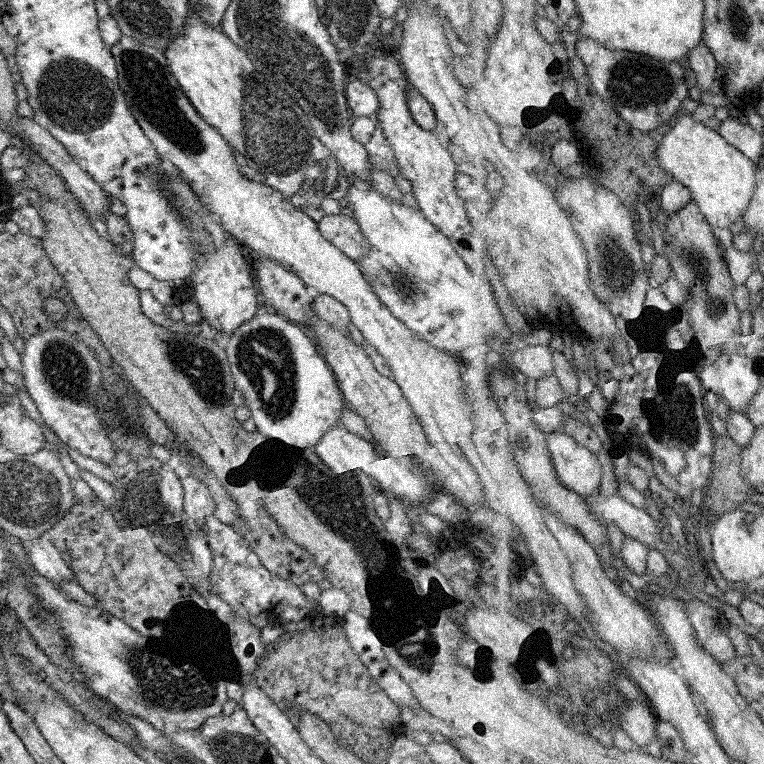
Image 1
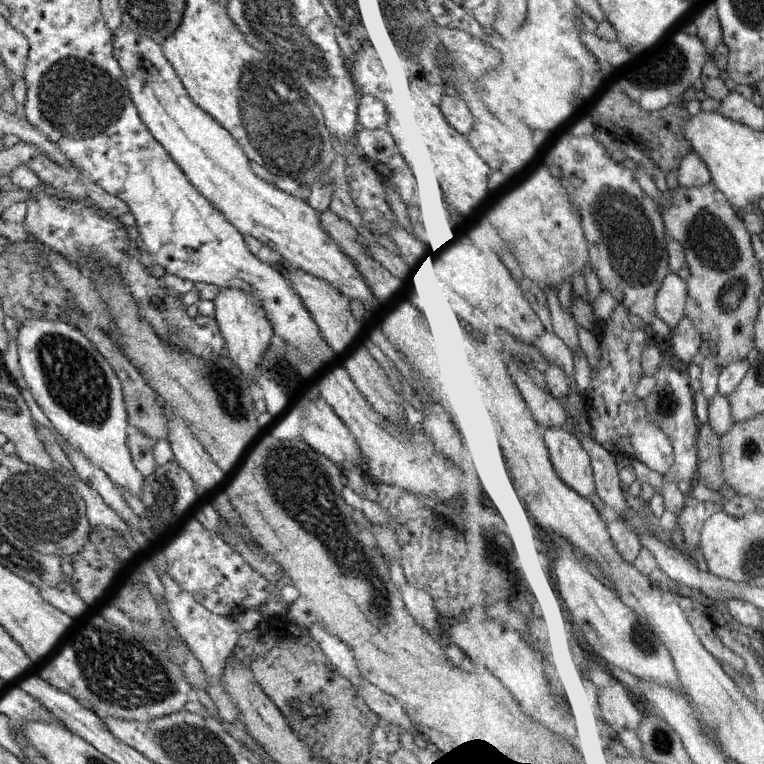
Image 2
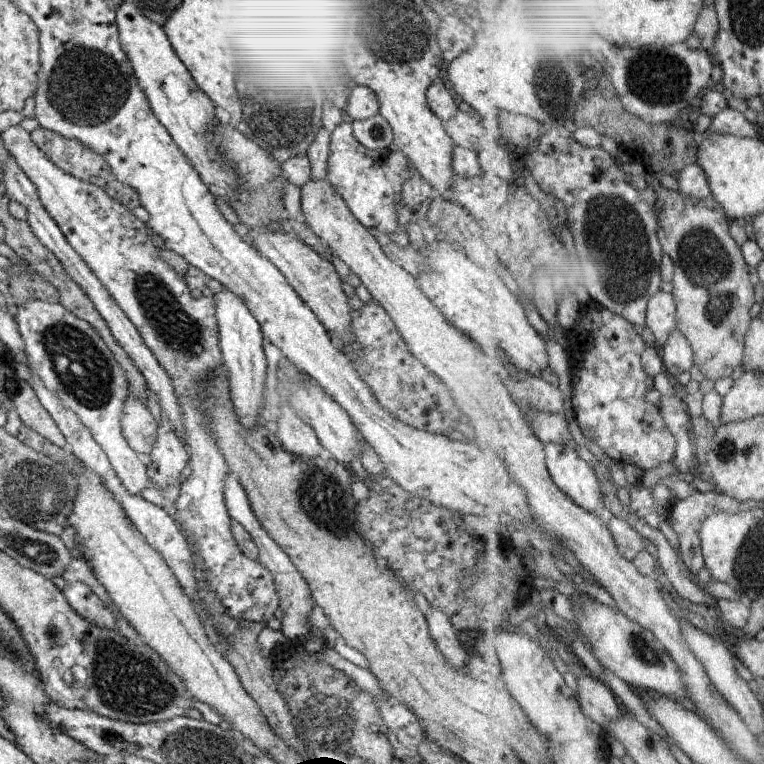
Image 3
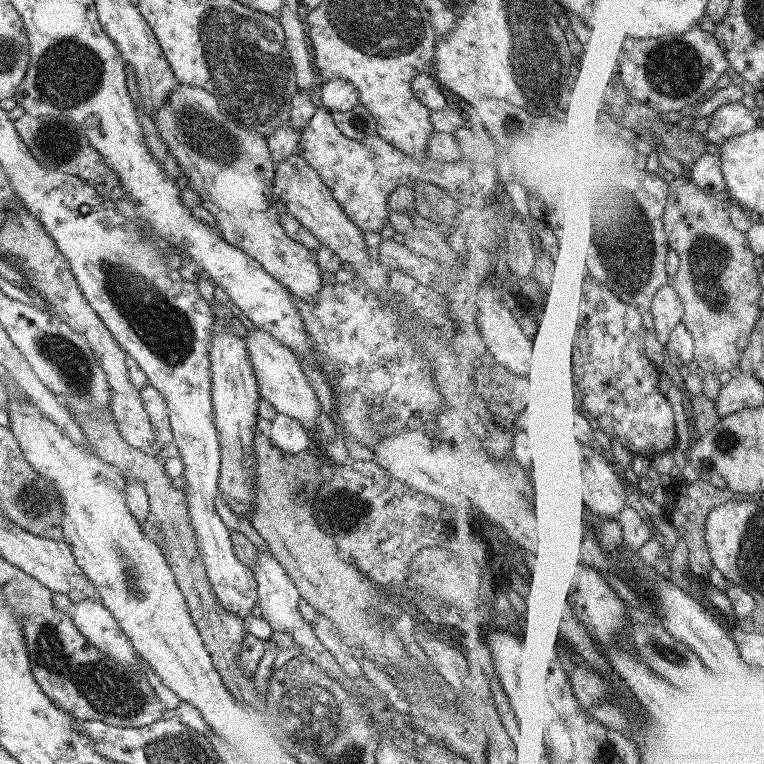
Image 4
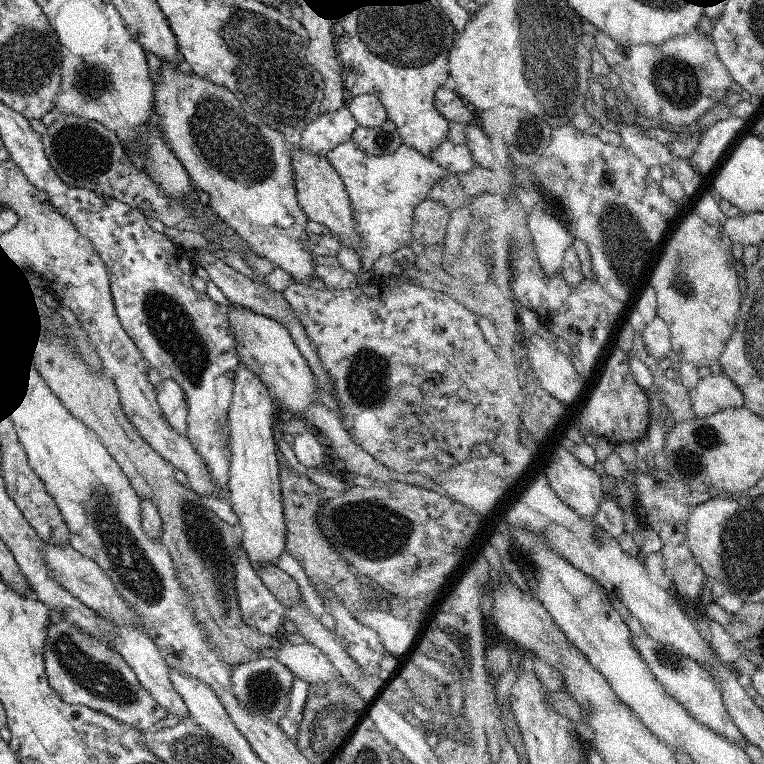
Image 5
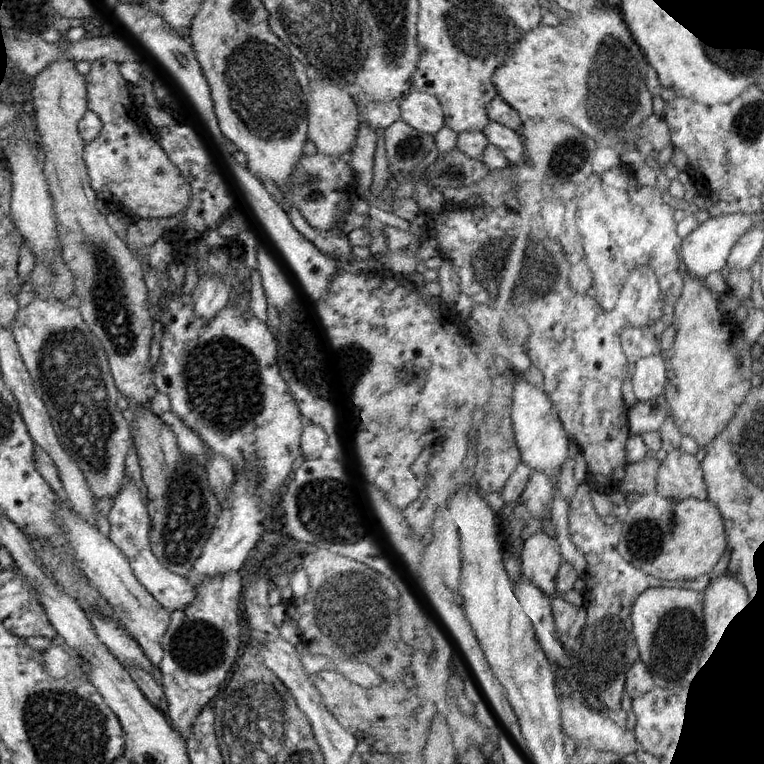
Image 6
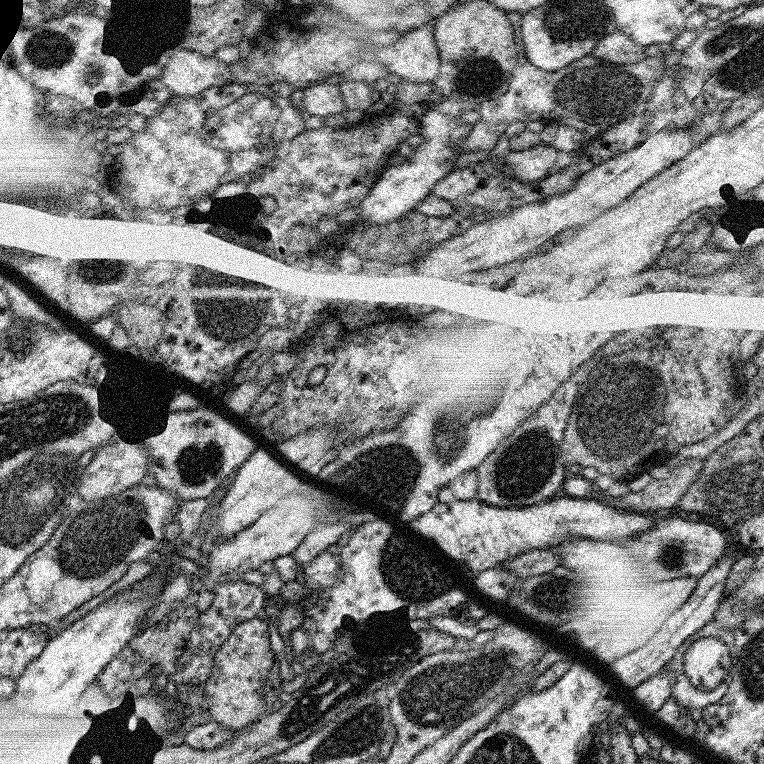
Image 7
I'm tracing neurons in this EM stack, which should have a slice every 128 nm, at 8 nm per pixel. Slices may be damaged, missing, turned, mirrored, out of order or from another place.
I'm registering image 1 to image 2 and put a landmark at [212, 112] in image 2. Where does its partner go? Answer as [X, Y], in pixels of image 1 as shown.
[204, 106]

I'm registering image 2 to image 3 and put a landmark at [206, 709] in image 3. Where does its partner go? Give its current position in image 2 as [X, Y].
[186, 702]

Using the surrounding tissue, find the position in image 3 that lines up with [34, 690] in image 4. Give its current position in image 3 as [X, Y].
[43, 684]

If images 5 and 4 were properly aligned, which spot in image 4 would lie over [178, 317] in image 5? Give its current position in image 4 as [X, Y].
[154, 306]

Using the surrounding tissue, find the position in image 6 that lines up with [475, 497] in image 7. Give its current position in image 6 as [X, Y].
[303, 456]

